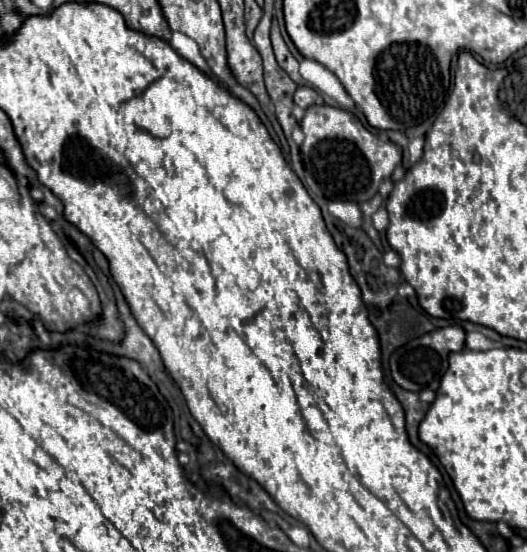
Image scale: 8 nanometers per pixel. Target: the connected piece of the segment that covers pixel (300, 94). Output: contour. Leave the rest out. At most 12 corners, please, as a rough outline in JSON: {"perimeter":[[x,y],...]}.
{"perimeter":[[300,86],[294,102],[308,108],[318,100],[318,92],[310,86]]}

